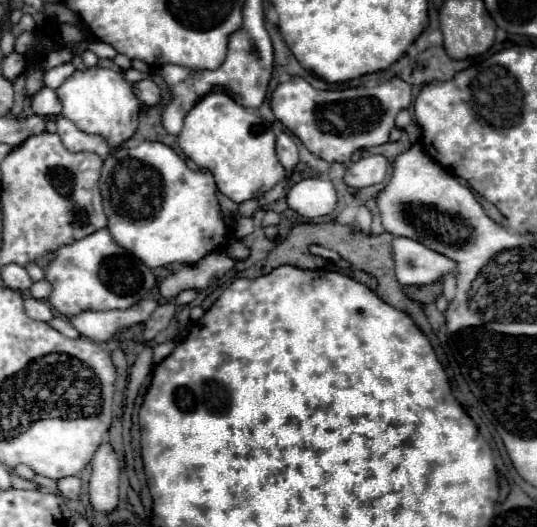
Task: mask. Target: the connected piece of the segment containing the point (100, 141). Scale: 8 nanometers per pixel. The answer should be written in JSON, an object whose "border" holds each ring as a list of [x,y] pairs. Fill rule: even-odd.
{"border":[[[56,115],[56,127],[62,143],[70,151],[92,151],[100,157],[106,157],[112,151],[112,145],[104,137],[94,137],[90,133],[82,133],[70,119],[64,115]]]}

